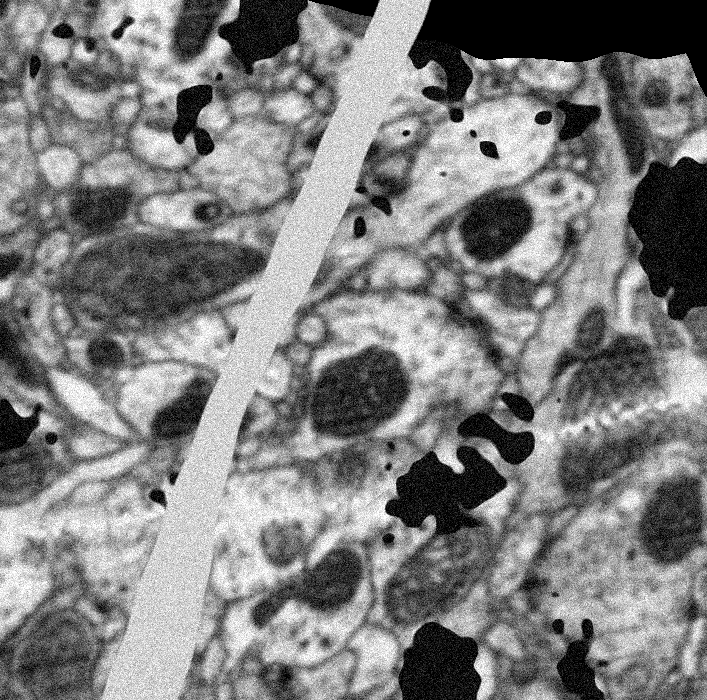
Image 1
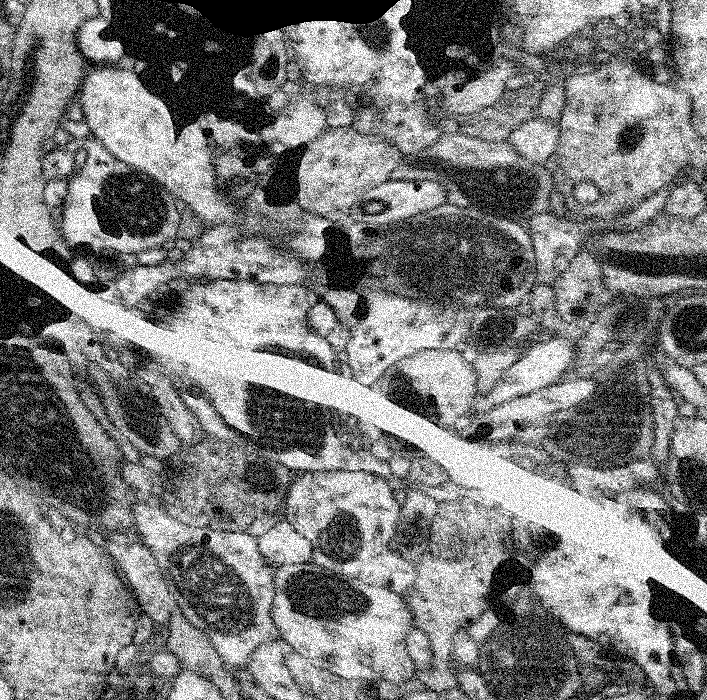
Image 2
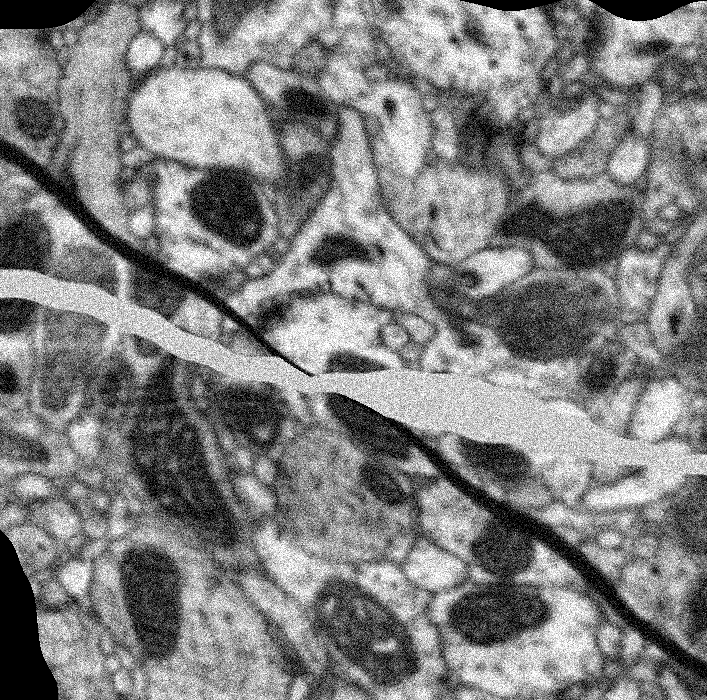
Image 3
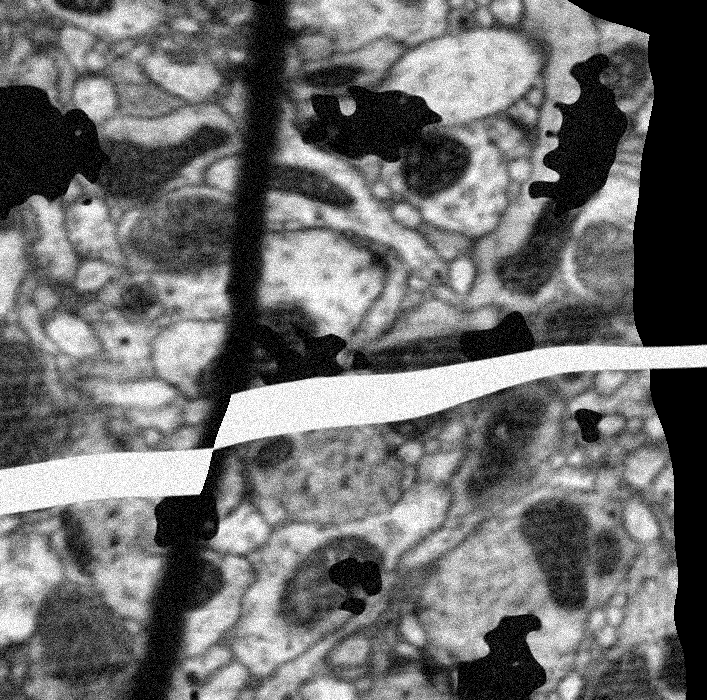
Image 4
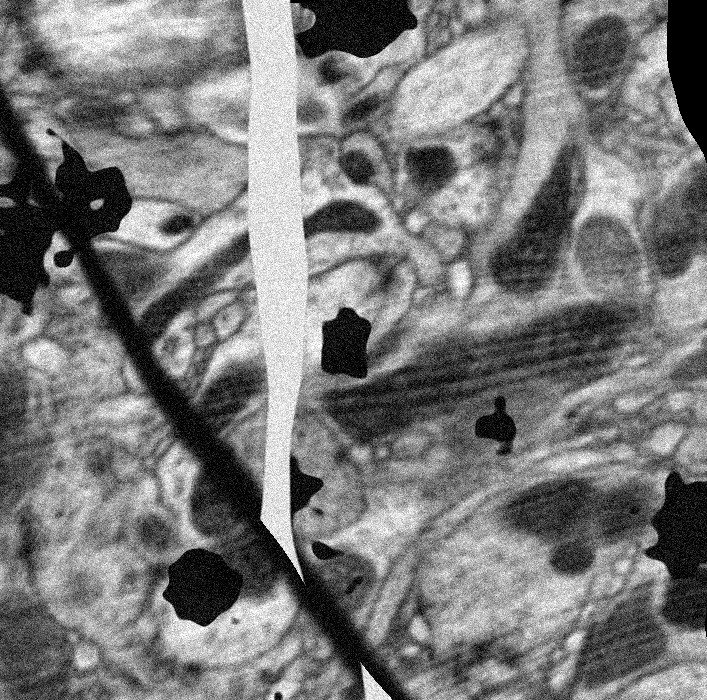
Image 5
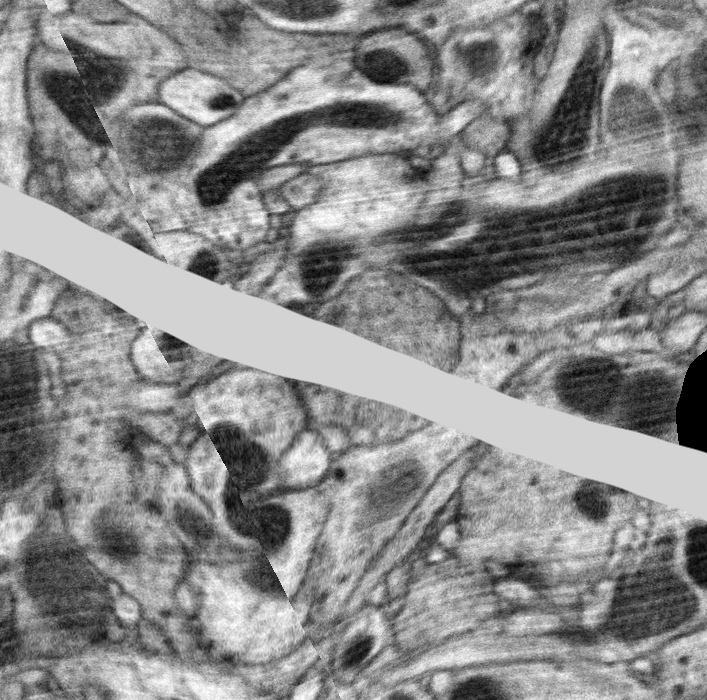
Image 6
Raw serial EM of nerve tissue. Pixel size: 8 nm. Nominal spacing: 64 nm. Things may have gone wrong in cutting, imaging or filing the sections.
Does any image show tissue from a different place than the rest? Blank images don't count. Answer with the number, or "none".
none

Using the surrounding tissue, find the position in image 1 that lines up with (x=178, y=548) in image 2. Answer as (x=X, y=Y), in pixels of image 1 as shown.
(x=484, y=518)

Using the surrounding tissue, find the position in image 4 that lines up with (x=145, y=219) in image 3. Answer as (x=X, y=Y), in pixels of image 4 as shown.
(x=518, y=172)

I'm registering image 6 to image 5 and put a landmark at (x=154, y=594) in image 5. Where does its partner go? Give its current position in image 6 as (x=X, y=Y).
(x=189, y=573)

